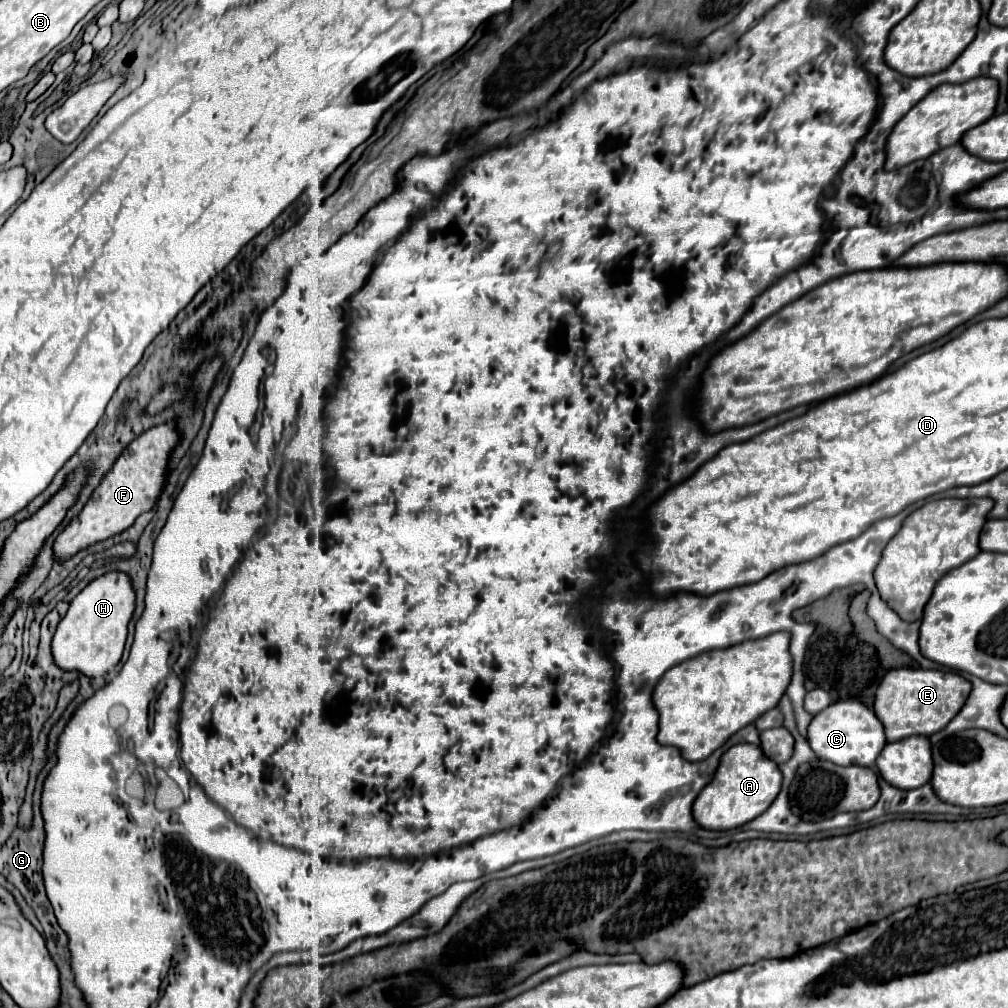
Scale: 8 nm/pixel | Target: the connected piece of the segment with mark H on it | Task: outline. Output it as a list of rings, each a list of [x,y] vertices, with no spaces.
[[[110,572],[90,582],[72,602],[52,638],[52,658],[60,670],[80,672],[88,678],[108,674],[122,658],[128,622],[134,612],[134,590],[122,572]]]

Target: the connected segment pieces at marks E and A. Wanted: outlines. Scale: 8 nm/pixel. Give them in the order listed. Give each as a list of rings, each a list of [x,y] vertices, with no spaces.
[[[896,668],[890,670],[878,690],[874,700],[874,712],[884,724],[886,740],[896,742],[912,734],[932,736],[948,726],[948,722],[958,714],[962,702],[966,702],[972,684],[956,672],[940,670],[914,670],[914,668]]]
[[[736,744],[722,758],[712,782],[702,790],[692,806],[694,820],[706,830],[732,830],[764,814],[782,788],[782,772],[754,744]]]

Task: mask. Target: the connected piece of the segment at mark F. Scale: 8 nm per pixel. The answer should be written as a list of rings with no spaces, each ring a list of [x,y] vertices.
[[[162,424],[156,426],[142,436],[138,436],[122,454],[118,456],[118,462],[110,468],[110,474],[102,478],[90,500],[84,504],[78,516],[70,520],[70,524],[60,532],[60,536],[54,542],[54,560],[66,562],[80,550],[86,550],[88,546],[96,542],[104,542],[126,528],[134,524],[134,520],[142,514],[152,510],[156,498],[160,496],[162,482],[164,482],[164,470],[168,462],[170,450],[178,444],[178,434],[174,430],[174,424]]]

